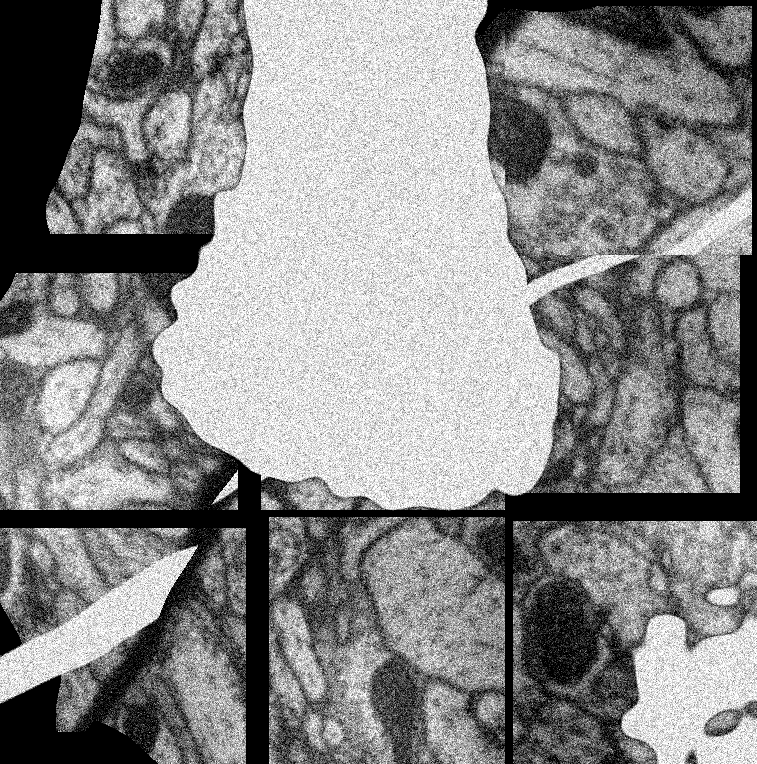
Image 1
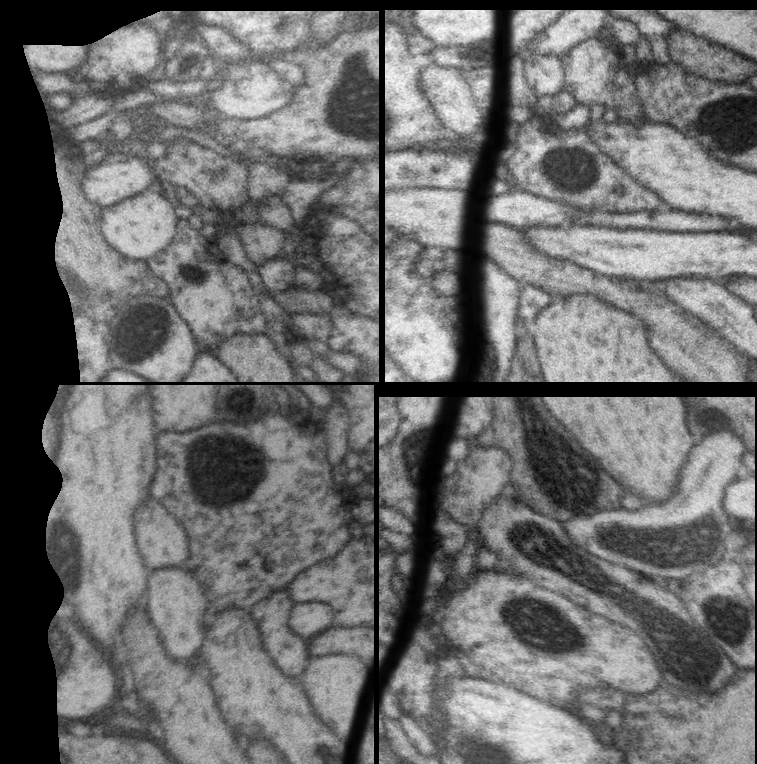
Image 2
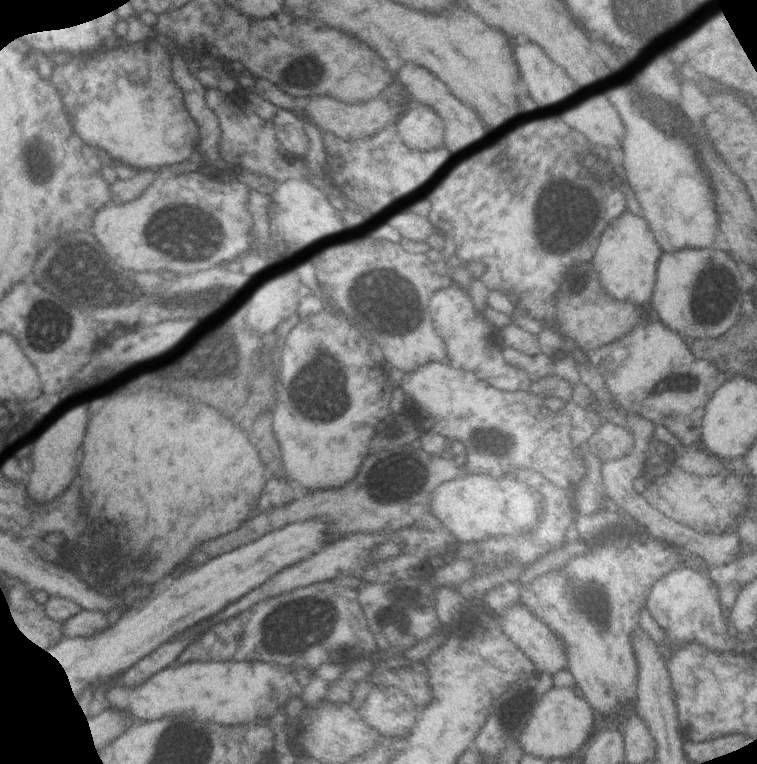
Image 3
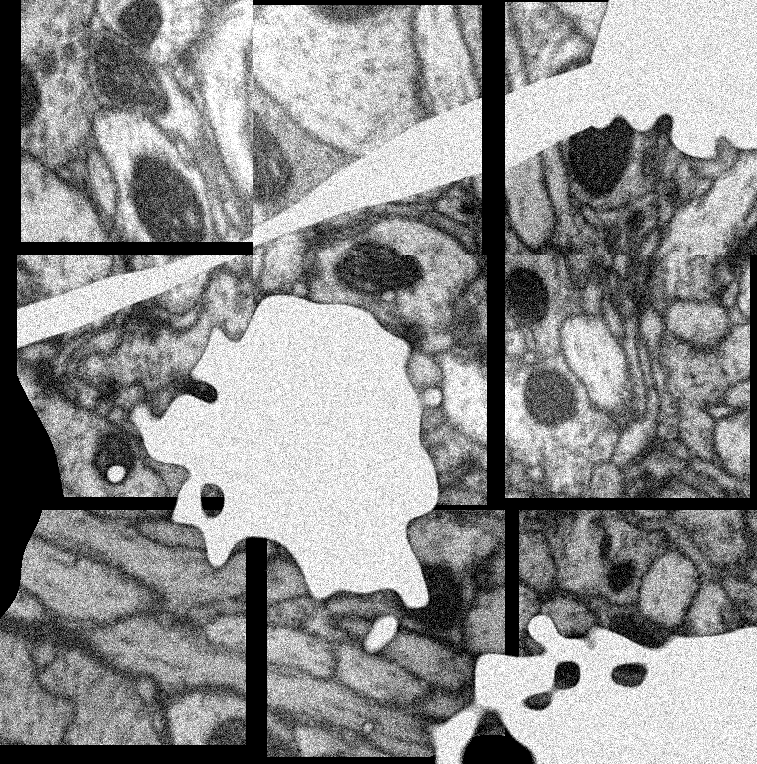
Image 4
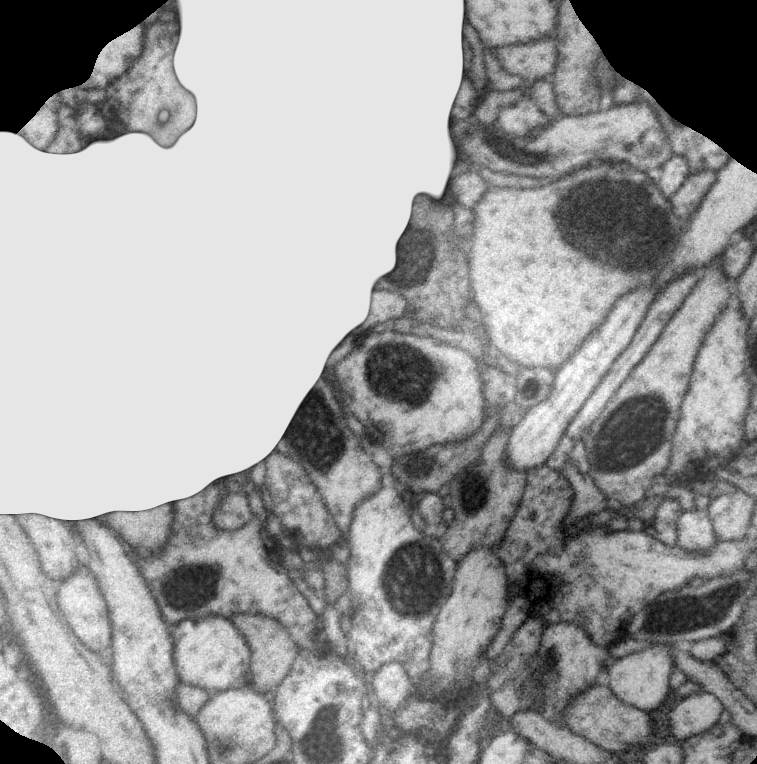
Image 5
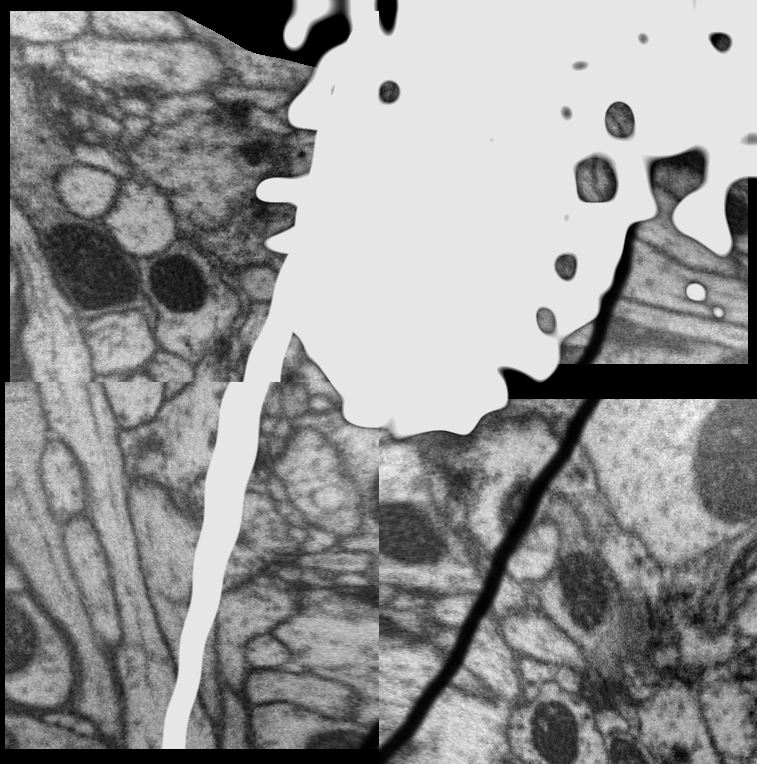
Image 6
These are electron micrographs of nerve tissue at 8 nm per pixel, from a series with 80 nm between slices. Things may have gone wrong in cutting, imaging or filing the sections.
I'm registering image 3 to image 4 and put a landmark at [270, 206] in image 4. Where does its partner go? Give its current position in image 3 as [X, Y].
[234, 330]

